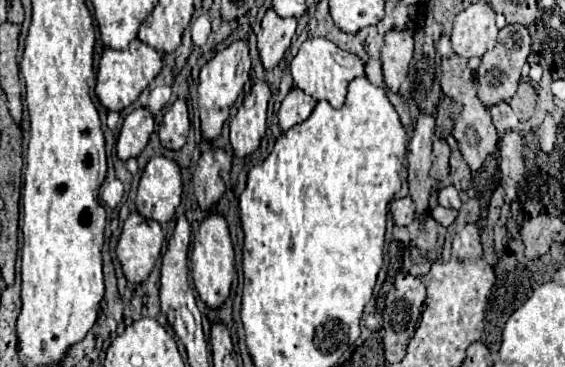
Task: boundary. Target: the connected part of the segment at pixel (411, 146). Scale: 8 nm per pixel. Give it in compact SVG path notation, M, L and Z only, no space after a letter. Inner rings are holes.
M422 112L416 120L414 134L408 142L408 186L410 196L416 202L416 212L422 212L428 206L428 196L432 188L430 168L432 168L432 136L434 136L434 116L430 112Z

